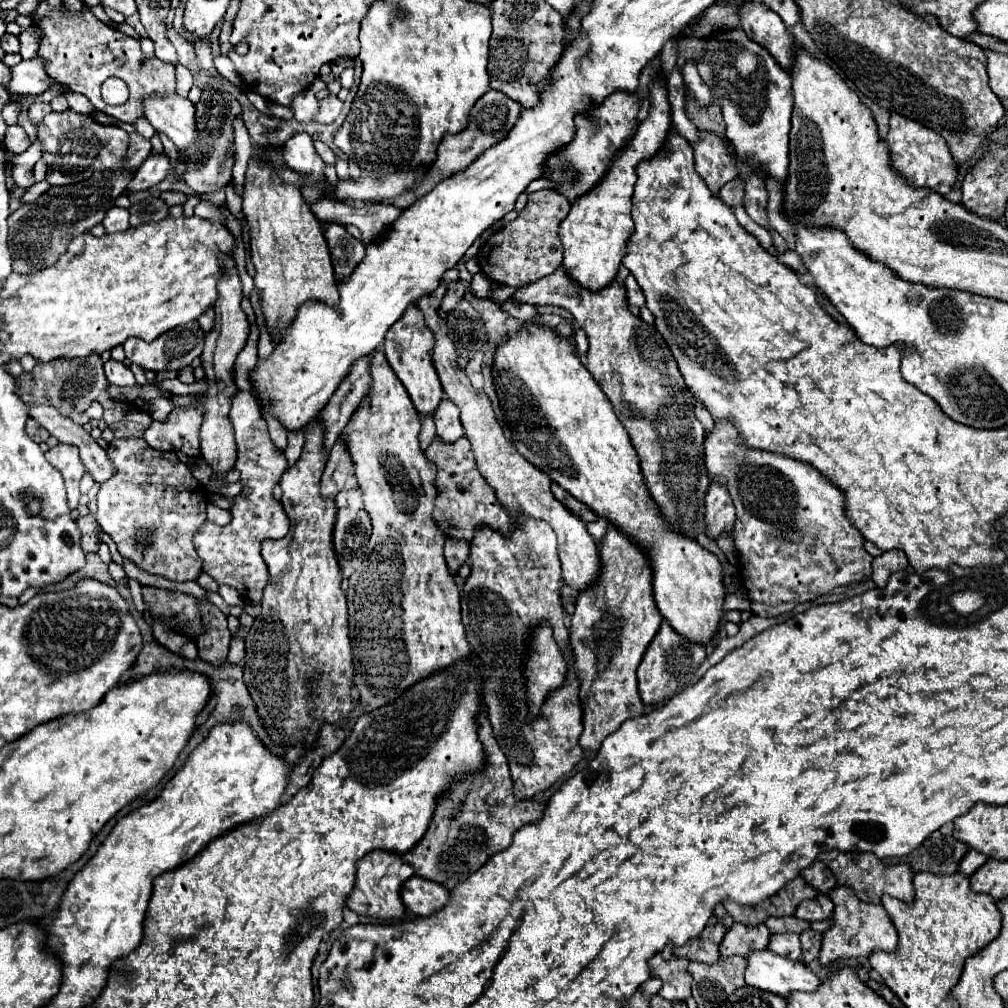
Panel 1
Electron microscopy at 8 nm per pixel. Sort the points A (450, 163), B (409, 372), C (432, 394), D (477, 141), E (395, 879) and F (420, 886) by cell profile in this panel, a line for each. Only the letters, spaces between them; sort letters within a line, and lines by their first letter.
A D
B C
E
F

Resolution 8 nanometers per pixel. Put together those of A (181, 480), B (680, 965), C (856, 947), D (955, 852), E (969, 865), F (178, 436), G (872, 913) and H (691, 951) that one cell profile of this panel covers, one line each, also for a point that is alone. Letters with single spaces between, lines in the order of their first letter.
A
B
C G
D
E
F
H

